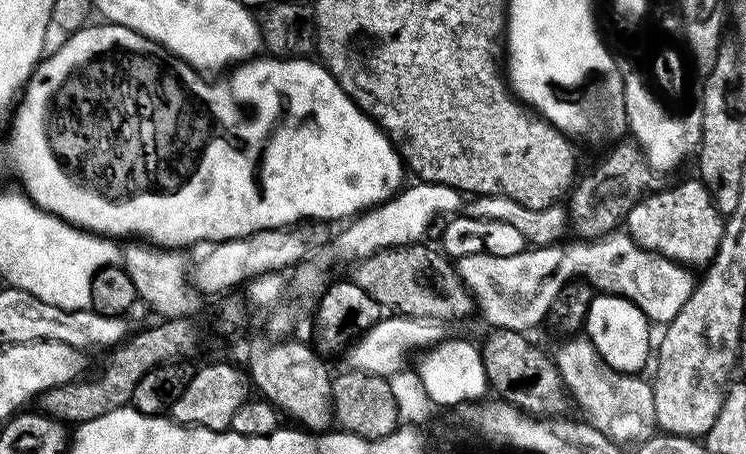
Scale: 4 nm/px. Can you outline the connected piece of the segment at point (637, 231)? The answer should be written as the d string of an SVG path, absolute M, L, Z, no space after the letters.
M696 178L682 181L677 188L660 191L653 191L632 204L632 210L626 214L628 235L638 247L655 252L681 266L707 265L720 248L725 223L713 203L711 193Z

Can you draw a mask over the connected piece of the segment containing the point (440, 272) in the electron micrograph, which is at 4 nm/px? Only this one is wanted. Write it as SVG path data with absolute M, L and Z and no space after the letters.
M424 242L383 248L351 270L352 283L362 286L392 314L418 318L438 318L445 322L460 320L474 312L474 299L460 278L457 265L443 251L435 252Z

